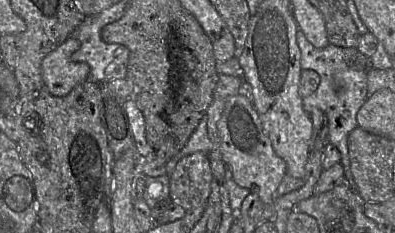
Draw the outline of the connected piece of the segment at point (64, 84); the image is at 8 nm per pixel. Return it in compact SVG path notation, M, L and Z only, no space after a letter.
M71 35L43 59L42 78L47 90L53 96L66 96L79 83L89 79L89 65L71 60L71 55L79 47L79 40Z

